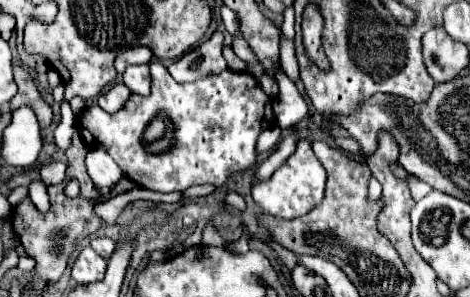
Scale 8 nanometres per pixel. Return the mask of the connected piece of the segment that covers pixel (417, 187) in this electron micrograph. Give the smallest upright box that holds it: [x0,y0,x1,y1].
[400,173,432,201]

